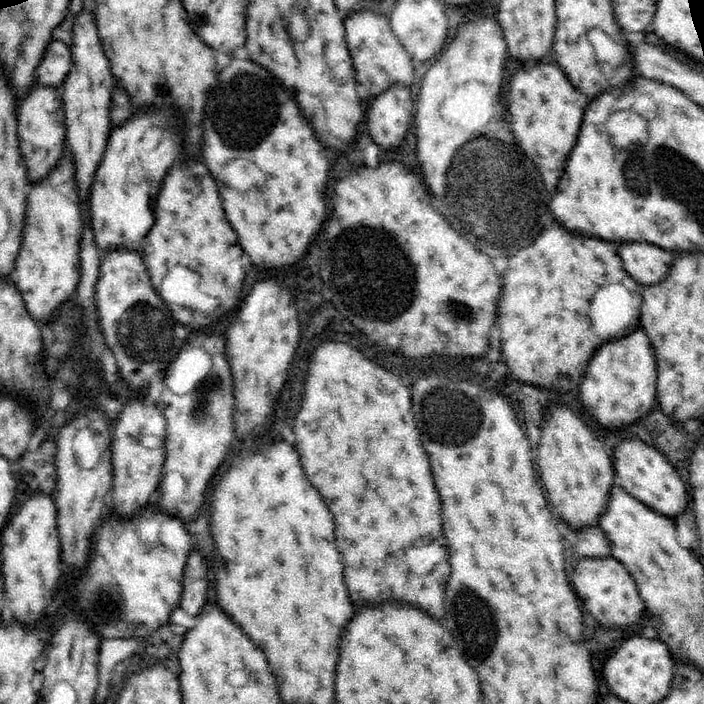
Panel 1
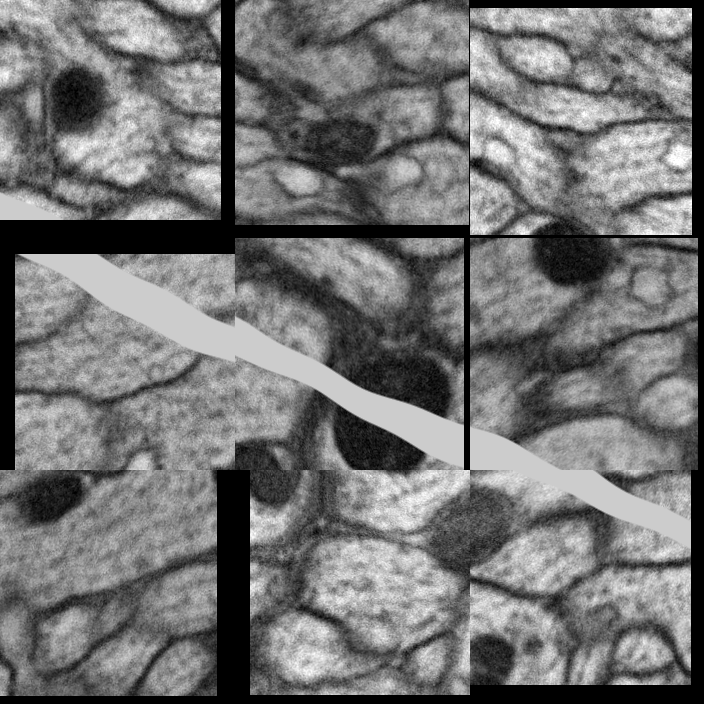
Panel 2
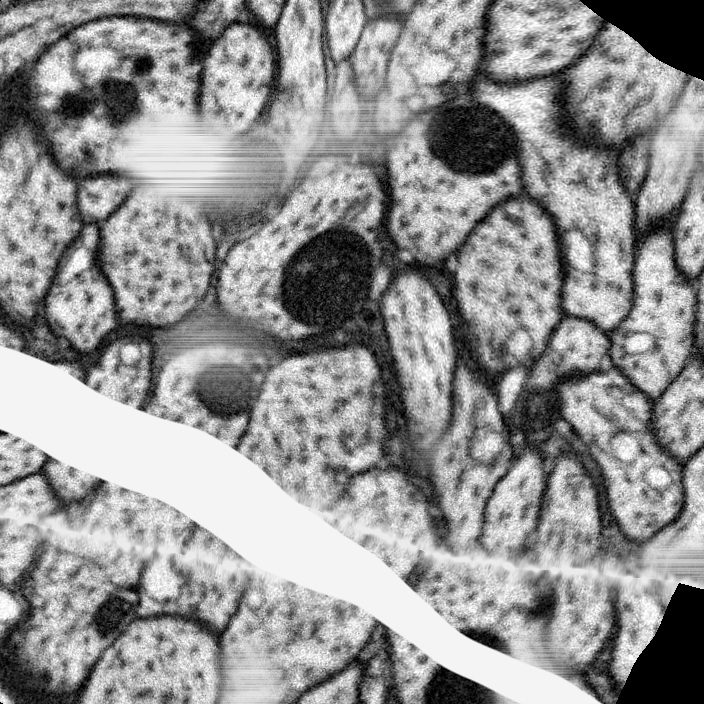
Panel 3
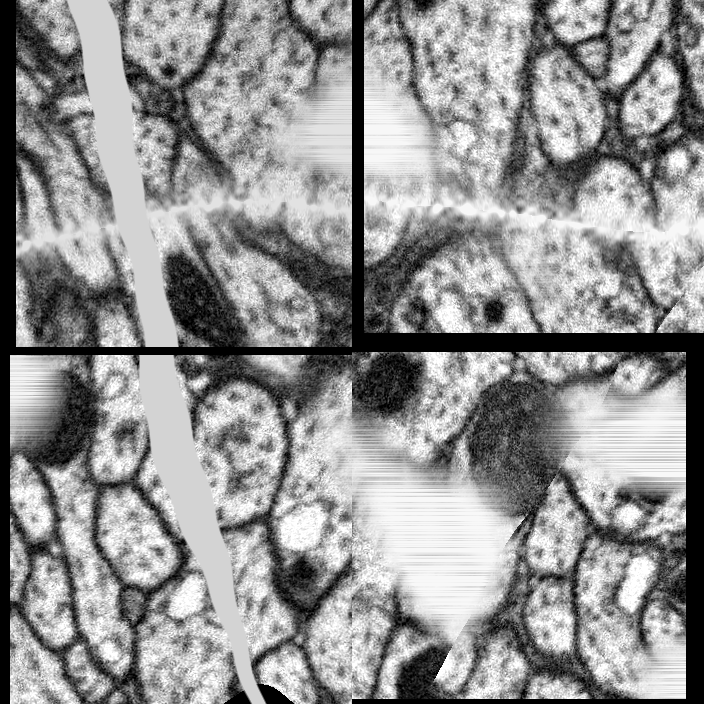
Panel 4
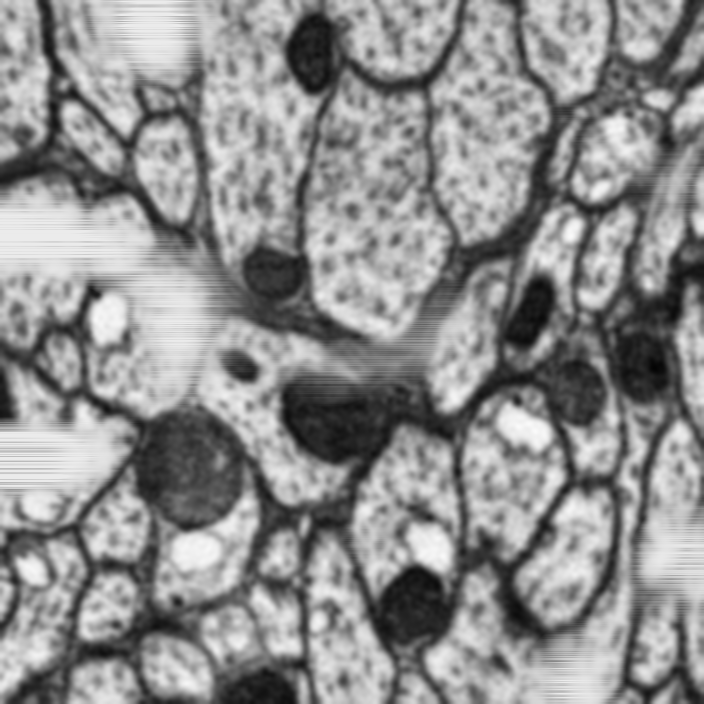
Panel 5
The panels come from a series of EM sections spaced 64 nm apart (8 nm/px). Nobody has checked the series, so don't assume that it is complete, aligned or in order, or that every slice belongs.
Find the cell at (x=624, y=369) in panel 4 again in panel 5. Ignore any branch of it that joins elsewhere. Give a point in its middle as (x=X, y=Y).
(x=67, y=366)

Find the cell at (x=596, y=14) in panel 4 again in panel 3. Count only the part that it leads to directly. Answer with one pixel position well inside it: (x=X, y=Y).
(x=5, y=553)

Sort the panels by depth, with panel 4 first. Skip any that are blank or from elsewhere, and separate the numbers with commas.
4, 5, 1, 2, 3

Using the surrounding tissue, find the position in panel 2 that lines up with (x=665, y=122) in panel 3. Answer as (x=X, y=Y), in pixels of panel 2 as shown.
(x=602, y=129)

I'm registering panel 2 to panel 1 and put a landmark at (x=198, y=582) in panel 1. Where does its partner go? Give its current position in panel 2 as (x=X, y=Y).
(x=92, y=201)

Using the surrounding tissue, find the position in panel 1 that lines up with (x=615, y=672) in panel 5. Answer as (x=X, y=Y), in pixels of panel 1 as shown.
(x=71, y=105)

